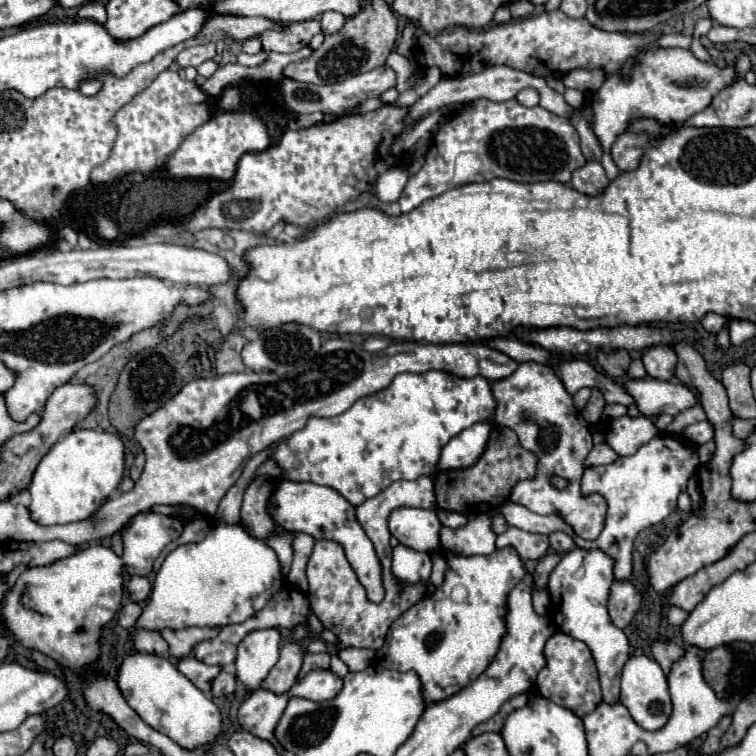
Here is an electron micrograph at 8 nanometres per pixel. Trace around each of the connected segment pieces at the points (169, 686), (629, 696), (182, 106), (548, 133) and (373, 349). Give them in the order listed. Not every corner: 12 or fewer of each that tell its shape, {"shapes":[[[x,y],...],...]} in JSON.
{"shapes":[[[155,653],[127,655],[129,707],[185,749],[215,741],[217,705]],[[647,655],[629,657],[621,703],[657,731],[671,715],[667,677]],[[173,69],[115,113],[117,139],[91,185],[149,175],[213,97]],[[473,101],[433,137],[401,211],[451,189],[479,153],[485,181],[569,183],[585,163],[569,119]],[[369,337],[363,341],[363,349],[369,353],[383,351],[393,339]]]}

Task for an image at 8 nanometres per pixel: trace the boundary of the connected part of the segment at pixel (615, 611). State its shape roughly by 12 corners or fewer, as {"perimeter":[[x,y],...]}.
{"perimeter":[[613,581],[607,609],[615,627],[633,621],[641,597],[629,581]]}

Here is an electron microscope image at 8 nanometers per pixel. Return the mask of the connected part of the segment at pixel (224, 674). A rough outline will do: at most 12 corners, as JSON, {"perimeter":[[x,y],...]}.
{"perimeter":[[231,669],[213,679],[209,695],[225,697],[233,693],[235,675]]}

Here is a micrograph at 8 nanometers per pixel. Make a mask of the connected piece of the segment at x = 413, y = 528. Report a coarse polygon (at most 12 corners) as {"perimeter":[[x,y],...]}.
{"perimeter":[[397,507],[389,531],[401,545],[433,553],[441,523],[435,511]]}

